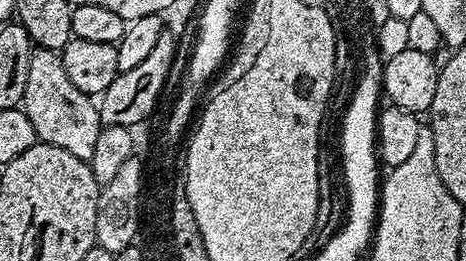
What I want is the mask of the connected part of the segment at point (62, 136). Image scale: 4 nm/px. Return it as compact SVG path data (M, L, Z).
M45 47L33 50L30 57L30 74L26 76L26 93L22 110L30 121L35 138L41 143L49 143L58 149L66 149L66 153L74 153L74 157L88 161L94 153L94 144L98 142L101 129L100 113L97 104L89 96L83 95L66 77L66 69L62 65L59 54Z

